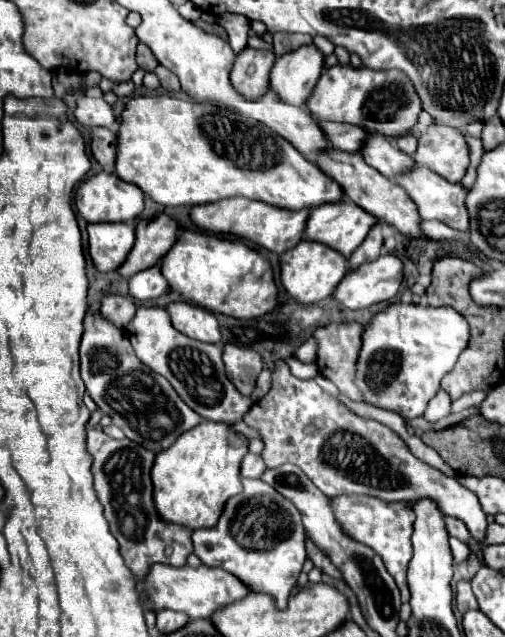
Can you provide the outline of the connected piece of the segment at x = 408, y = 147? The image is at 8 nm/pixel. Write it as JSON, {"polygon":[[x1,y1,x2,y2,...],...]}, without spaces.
{"polygon":[[405,134,405,136,397,138,397,148,399,148,401,152,413,156,413,152,415,152,415,148,417,148,417,138,411,136,411,134]]}

